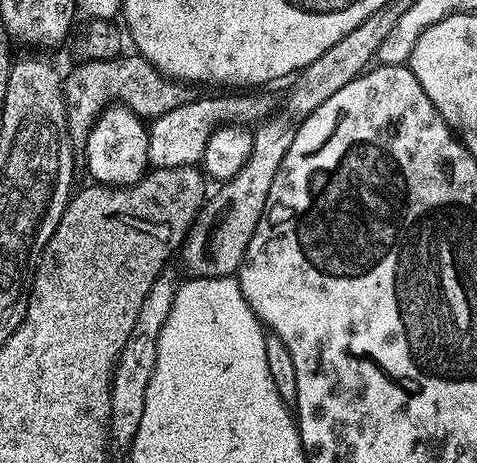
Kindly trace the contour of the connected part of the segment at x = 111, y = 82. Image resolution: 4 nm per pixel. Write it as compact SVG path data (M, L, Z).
M126 55L113 59L87 59L80 67L66 72L63 96L67 102L67 128L72 144L86 144L92 127L108 105L122 105L140 119L150 121L200 98L201 91L195 88L198 86L194 82L171 79L158 71L145 55Z

